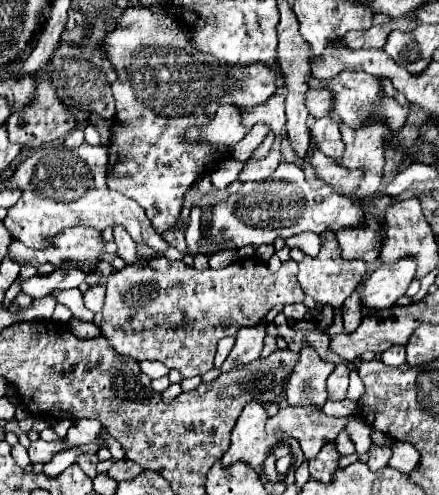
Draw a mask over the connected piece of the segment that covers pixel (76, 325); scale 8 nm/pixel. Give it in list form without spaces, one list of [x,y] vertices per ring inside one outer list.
[[[75,318],[69,320],[69,328],[77,338],[95,338],[95,336],[101,334],[99,328],[93,322],[81,322],[81,320],[75,320]]]

